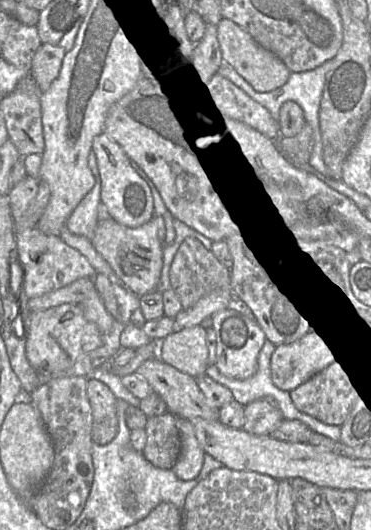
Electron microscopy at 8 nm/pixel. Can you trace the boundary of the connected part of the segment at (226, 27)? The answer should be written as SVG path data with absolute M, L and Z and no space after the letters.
M221 18L217 24L217 39L221 58L258 92L269 92L283 86L290 71L286 65L272 52L257 43L249 33L232 20Z

